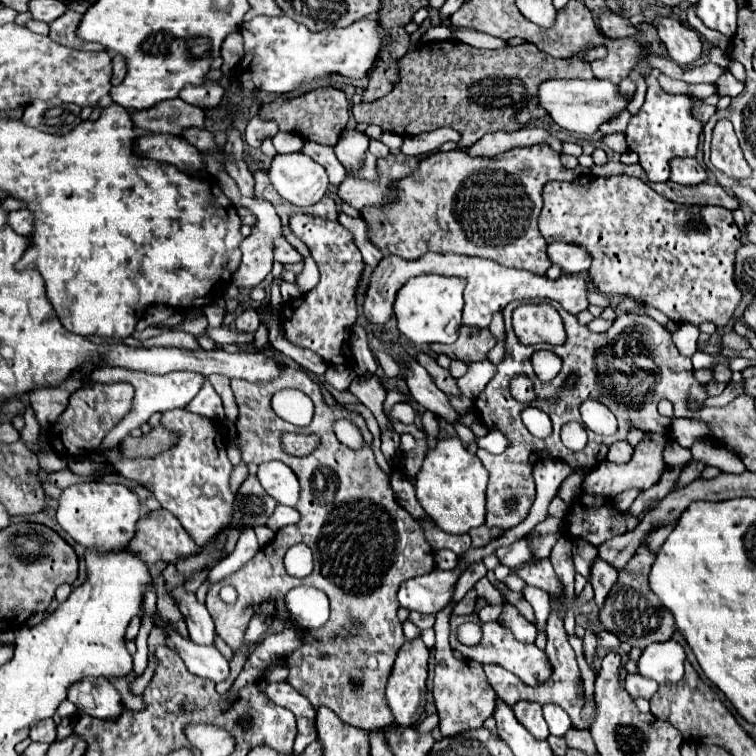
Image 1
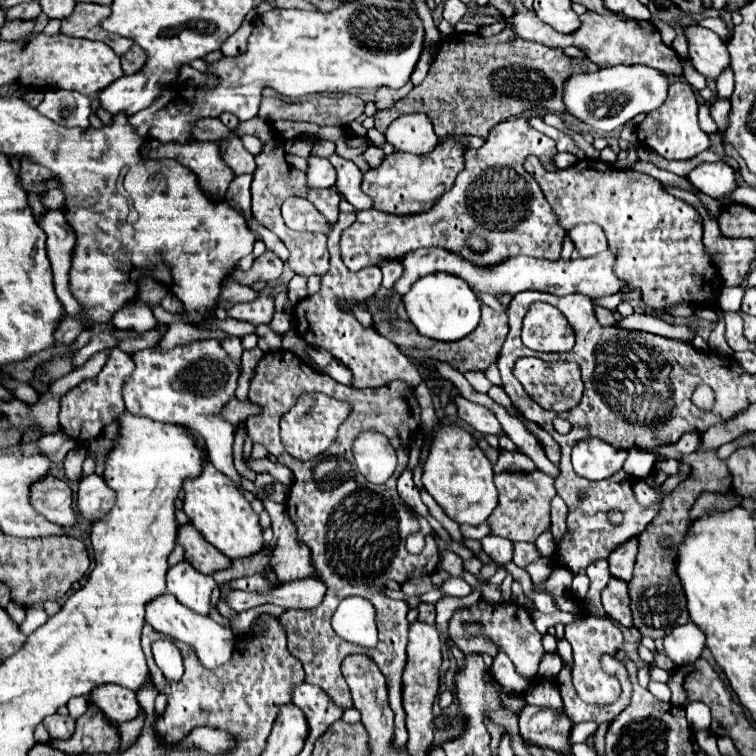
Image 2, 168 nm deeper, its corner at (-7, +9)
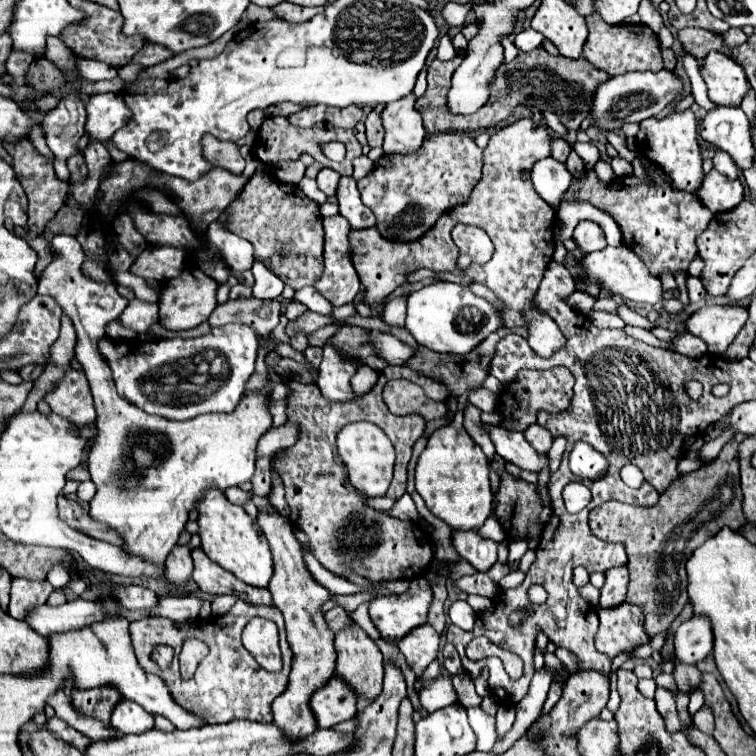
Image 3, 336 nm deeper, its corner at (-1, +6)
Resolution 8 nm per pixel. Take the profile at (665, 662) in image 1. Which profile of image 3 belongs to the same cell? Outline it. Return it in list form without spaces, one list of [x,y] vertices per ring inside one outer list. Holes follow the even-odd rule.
[[[692,616],[684,624],[680,624],[674,636],[678,662],[698,664],[700,660],[704,660],[714,648],[712,638],[714,634],[710,630],[710,620],[706,620],[706,616]]]

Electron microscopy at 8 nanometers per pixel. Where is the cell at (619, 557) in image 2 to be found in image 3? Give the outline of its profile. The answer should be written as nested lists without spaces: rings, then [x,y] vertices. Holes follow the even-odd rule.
[[[626,566],[608,570],[598,606],[600,608],[614,608],[614,606],[622,604],[626,600],[626,586],[628,586],[628,568]]]

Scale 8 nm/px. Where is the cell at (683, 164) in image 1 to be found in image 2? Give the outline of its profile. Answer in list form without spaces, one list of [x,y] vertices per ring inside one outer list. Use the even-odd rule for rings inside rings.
[[[724,161],[702,163],[690,171],[688,179],[696,189],[700,189],[702,193],[714,199],[720,199],[722,195],[730,193],[738,185],[734,177],[734,169]]]

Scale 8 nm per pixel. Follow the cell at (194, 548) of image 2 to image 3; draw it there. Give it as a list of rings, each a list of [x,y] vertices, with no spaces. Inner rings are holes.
[[[200,548],[192,550],[194,558],[194,582],[200,586],[202,592],[218,596],[218,594],[232,594],[242,602],[256,604],[256,606],[272,606],[272,596],[264,588],[252,588],[234,574],[212,562]]]

